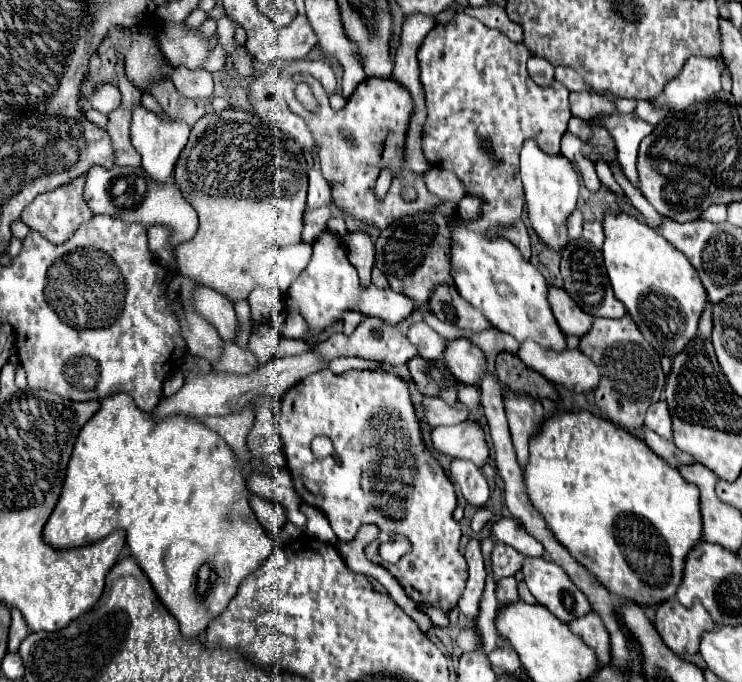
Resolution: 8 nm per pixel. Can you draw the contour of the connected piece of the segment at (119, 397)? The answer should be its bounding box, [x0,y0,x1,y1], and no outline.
[42,394,304,638]

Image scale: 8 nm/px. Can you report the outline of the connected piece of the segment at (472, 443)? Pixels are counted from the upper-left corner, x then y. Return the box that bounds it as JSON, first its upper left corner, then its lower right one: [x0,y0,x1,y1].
[430,422,488,466]

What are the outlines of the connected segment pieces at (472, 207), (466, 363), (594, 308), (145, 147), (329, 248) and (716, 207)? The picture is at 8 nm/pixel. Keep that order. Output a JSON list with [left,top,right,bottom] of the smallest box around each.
[[458,196,480,218],[444,338,486,384],[560,240,626,318],[130,106,190,184],[284,232,414,342],[700,204,726,222]]

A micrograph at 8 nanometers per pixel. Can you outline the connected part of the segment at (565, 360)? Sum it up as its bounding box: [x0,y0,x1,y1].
[518,340,600,392]

